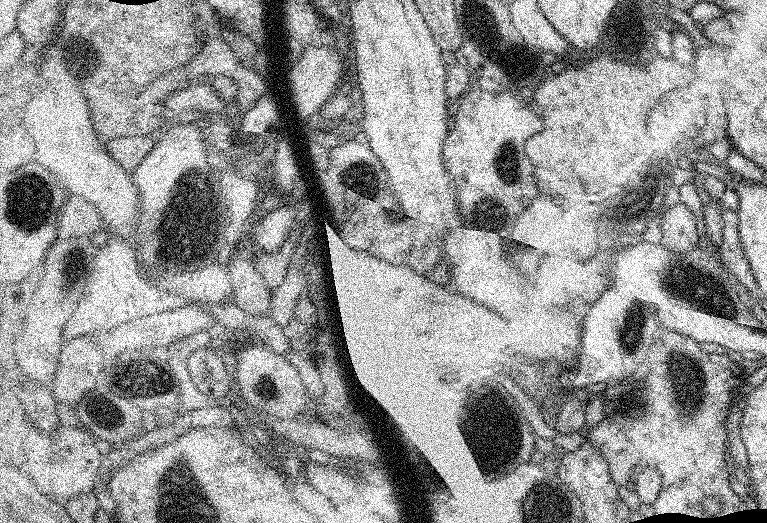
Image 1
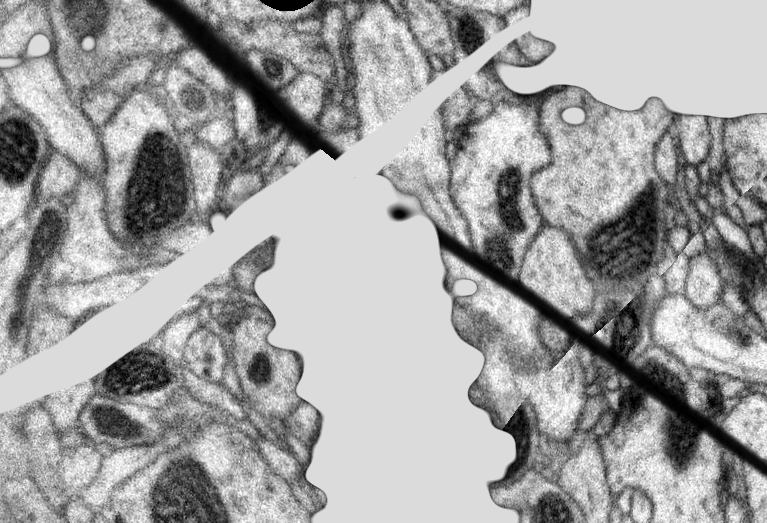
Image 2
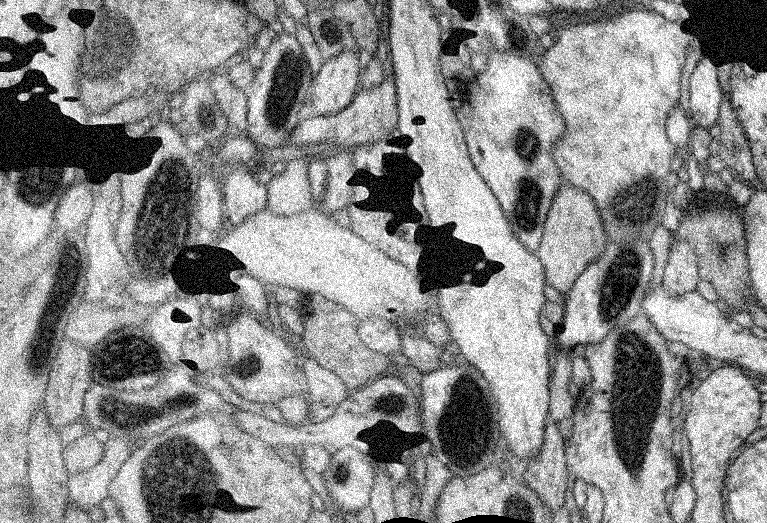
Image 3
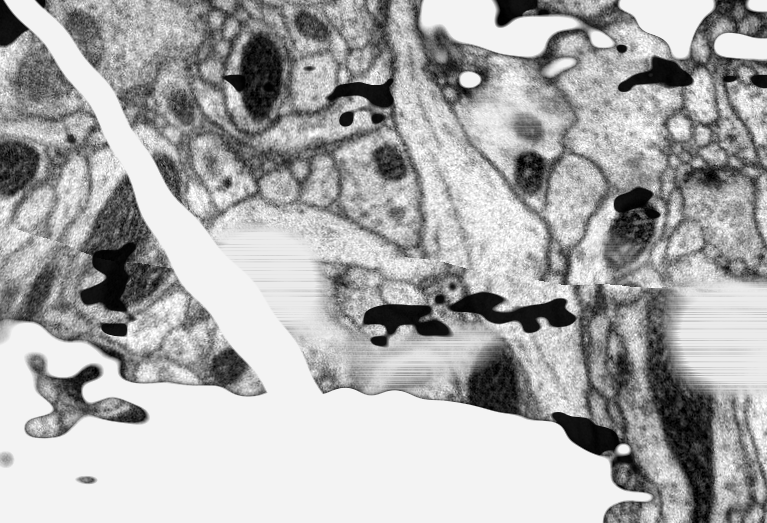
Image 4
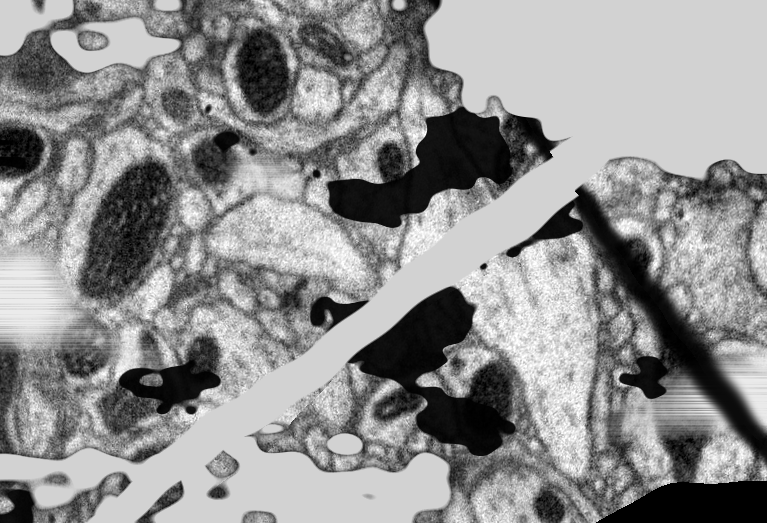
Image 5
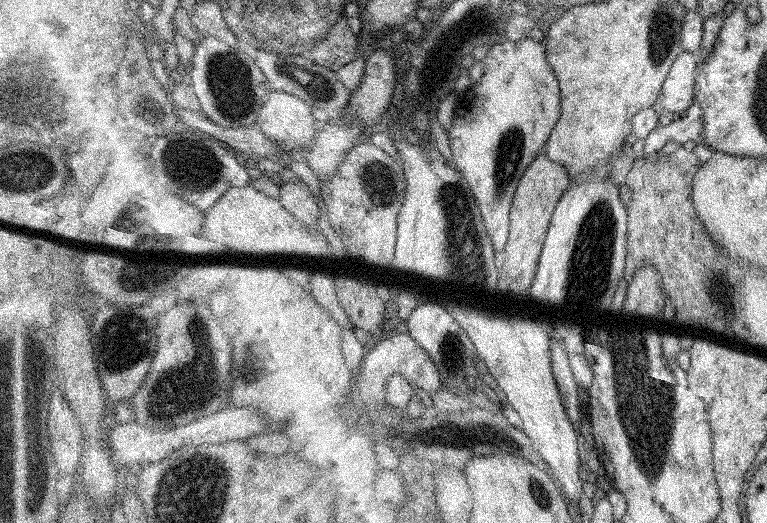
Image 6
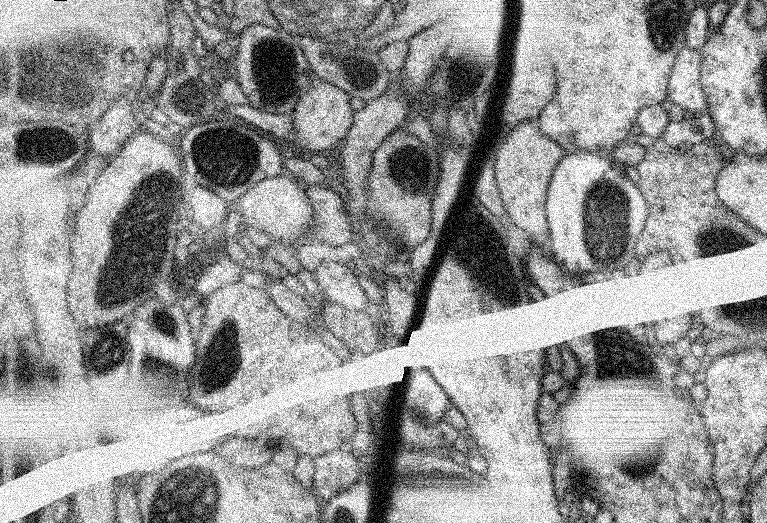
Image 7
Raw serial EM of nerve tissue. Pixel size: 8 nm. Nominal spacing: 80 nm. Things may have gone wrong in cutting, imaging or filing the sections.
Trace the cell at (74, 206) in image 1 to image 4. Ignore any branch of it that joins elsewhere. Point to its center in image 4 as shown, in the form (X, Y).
(37, 208)

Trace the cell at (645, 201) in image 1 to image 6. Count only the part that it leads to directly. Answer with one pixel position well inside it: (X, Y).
(615, 59)

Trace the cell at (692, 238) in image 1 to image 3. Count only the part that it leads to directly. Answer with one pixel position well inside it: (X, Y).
(682, 276)

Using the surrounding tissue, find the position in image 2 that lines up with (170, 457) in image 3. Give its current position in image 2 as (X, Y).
(175, 480)

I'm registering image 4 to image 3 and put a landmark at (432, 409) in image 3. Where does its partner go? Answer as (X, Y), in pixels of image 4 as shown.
(464, 377)

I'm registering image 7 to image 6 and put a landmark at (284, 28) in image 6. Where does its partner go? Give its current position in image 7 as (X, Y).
(330, 10)

